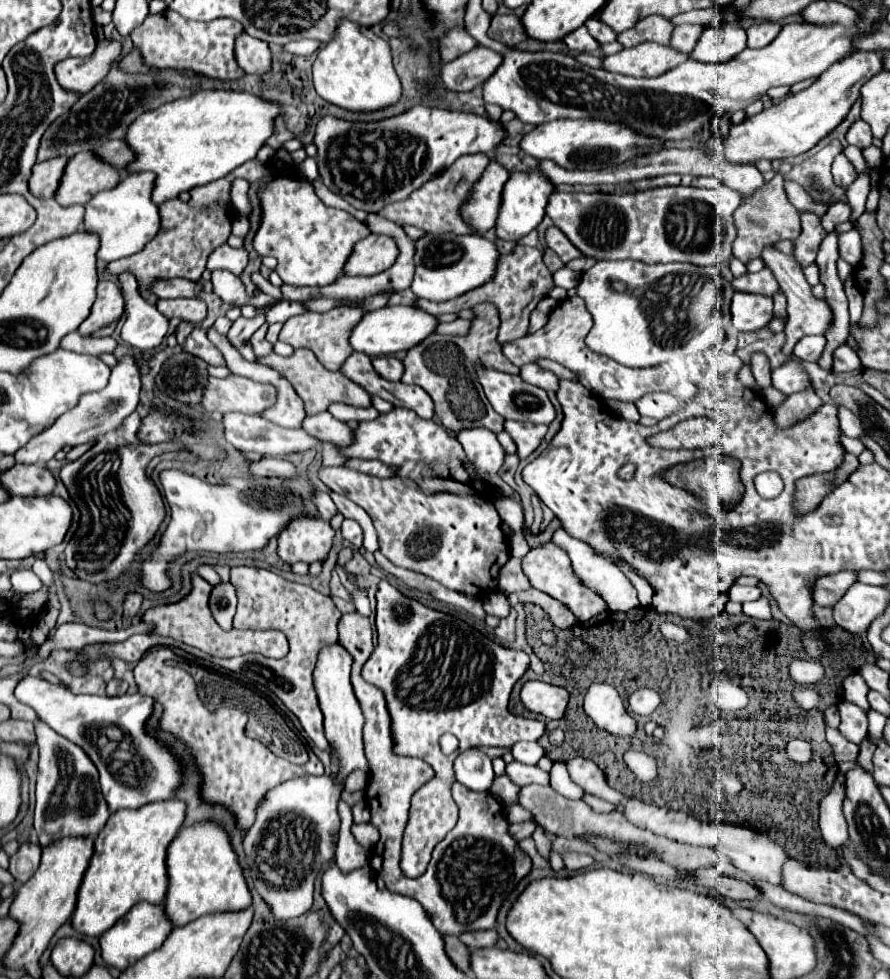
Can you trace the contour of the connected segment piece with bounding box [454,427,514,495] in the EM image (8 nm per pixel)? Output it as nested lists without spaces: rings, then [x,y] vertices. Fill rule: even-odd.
[[[472,427],[472,429],[460,429],[454,435],[460,445],[464,447],[468,459],[476,463],[478,471],[488,479],[496,489],[500,489],[504,495],[512,495],[512,487],[506,485],[498,477],[498,469],[504,461],[504,449],[496,439],[496,433],[484,427]]]

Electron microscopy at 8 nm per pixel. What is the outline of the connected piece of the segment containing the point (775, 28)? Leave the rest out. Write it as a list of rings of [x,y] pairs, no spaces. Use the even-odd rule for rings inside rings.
[[[760,21],[754,23],[752,27],[748,27],[748,47],[766,47],[768,43],[772,43],[776,39],[776,35],[780,33],[782,25],[776,21]]]

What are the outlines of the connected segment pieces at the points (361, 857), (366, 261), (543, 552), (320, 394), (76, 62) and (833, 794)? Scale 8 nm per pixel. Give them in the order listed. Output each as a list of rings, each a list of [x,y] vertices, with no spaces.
[[[340,799],[338,803],[338,813],[340,815],[340,835],[338,835],[338,845],[336,845],[336,865],[340,867],[342,873],[350,873],[354,869],[360,869],[368,865],[370,861],[370,851],[366,851],[362,845],[352,835],[351,827],[353,816],[351,807]]]
[[[370,233],[354,245],[352,255],[344,265],[344,275],[376,275],[392,267],[398,249],[392,237]]]
[[[546,543],[542,547],[530,549],[528,555],[522,559],[522,571],[528,577],[528,581],[533,588],[545,592],[551,597],[562,601],[564,605],[568,605],[572,609],[572,613],[578,617],[578,621],[586,621],[594,615],[607,610],[605,601],[590,587],[586,587],[574,573],[571,561],[564,551],[560,551],[560,547],[556,547],[554,543]]]
[[[296,349],[290,357],[280,357],[276,353],[268,355],[268,357],[262,357],[258,359],[258,363],[264,363],[264,365],[270,365],[270,367],[276,367],[280,369],[280,373],[284,377],[288,377],[288,381],[296,387],[296,393],[302,395],[304,399],[304,405],[306,405],[306,413],[308,415],[316,415],[316,413],[322,413],[328,409],[330,403],[334,401],[342,401],[342,403],[352,403],[356,407],[370,407],[370,393],[360,387],[358,383],[354,383],[352,379],[348,379],[344,373],[340,371],[330,371],[326,369],[316,355],[312,355],[310,349]]]
[[[104,39],[98,41],[96,51],[84,59],[64,59],[54,67],[56,79],[62,89],[84,95],[88,93],[100,79],[106,77],[110,63],[120,57],[120,43]]]
[[[838,773],[838,777],[832,783],[832,789],[828,795],[820,801],[819,827],[823,839],[834,849],[838,849],[848,841],[848,829],[846,819],[842,813],[842,803],[846,799],[846,787],[844,787],[846,775]]]

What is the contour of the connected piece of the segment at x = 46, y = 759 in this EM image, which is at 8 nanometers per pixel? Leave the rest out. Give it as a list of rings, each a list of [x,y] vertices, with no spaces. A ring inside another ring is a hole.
[[[38,717],[36,725],[36,745],[40,747],[38,781],[36,781],[36,809],[34,809],[34,829],[38,831],[38,841],[48,847],[64,837],[96,837],[110,817],[98,785],[98,771],[90,757],[72,741],[64,739],[52,731]]]

